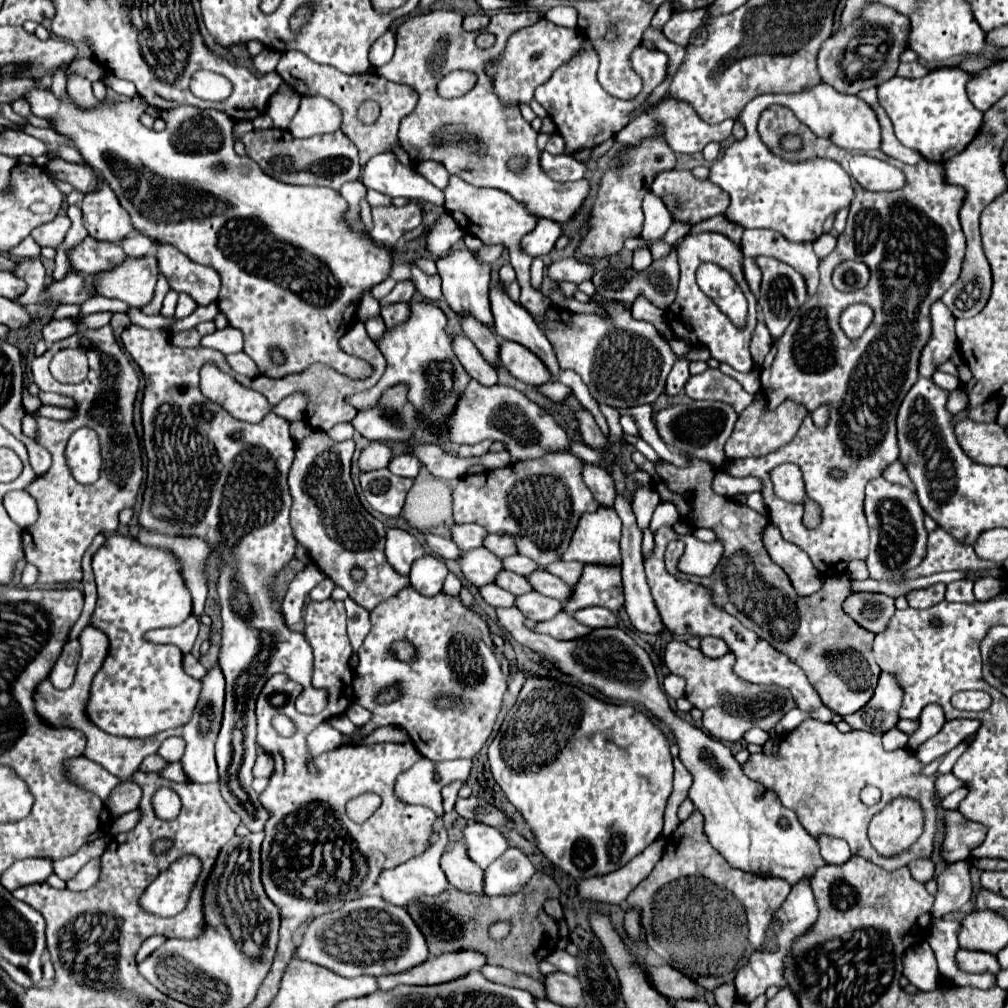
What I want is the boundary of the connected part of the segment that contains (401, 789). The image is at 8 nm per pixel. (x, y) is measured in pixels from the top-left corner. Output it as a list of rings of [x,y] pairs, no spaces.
[[[421,758],[407,772],[397,778],[395,792],[403,802],[421,804],[431,808],[437,816],[443,816],[441,788],[453,780],[467,780],[471,770],[471,760],[449,760],[431,762]]]

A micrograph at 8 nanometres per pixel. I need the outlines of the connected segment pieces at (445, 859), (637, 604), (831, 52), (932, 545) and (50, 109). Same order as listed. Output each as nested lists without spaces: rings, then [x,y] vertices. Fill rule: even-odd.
[[[455,842],[449,850],[443,852],[441,870],[453,888],[475,894],[483,892],[483,870],[469,860],[463,842]]]
[[[617,496],[615,500],[615,512],[619,514],[619,518],[623,520],[623,536],[621,536],[621,554],[623,554],[623,566],[621,566],[621,574],[623,574],[623,588],[625,588],[625,610],[631,618],[631,624],[641,630],[641,632],[649,632],[649,634],[657,634],[663,630],[659,612],[653,604],[647,580],[645,580],[645,570],[643,570],[643,556],[641,556],[641,530],[637,528],[635,522],[635,514],[629,506],[629,502],[621,496]]]
[[[869,4],[857,22],[847,26],[847,30],[833,34],[821,46],[817,58],[821,80],[843,94],[857,94],[859,90],[883,84],[893,78],[899,68],[899,56],[907,48],[907,34],[909,18],[905,14],[879,4]]]
[[[937,528],[935,532],[929,534],[925,560],[917,568],[909,570],[907,578],[921,578],[949,570],[983,570],[983,568],[999,568],[999,566],[979,560],[971,546],[961,546],[943,528]]]
[[[31,90],[25,100],[31,104],[31,112],[35,116],[45,116],[45,118],[53,118],[53,128],[61,134],[65,134],[73,146],[81,152],[81,156],[85,158],[85,162],[89,166],[93,166],[101,178],[111,186],[111,190],[117,194],[121,206],[129,212],[131,220],[133,220],[133,228],[141,234],[145,234],[153,244],[173,244],[179,252],[183,252],[189,260],[197,262],[197,264],[203,264],[203,266],[209,266],[213,270],[219,272],[221,276],[221,298],[219,298],[219,310],[227,316],[229,324],[233,328],[239,328],[245,336],[245,354],[257,364],[259,372],[263,376],[273,376],[273,378],[281,378],[281,376],[289,376],[293,372],[305,372],[305,368],[309,368],[311,364],[327,364],[331,366],[333,370],[341,372],[341,374],[347,374],[351,378],[359,378],[361,374],[361,360],[341,352],[339,348],[339,340],[341,336],[355,324],[355,312],[357,312],[357,306],[359,306],[359,300],[361,296],[371,290],[375,284],[381,284],[385,278],[389,278],[391,274],[391,268],[393,268],[393,252],[389,248],[381,248],[381,244],[373,244],[373,238],[363,230],[363,226],[351,226],[347,224],[345,220],[345,214],[349,212],[349,204],[345,204],[343,196],[331,188],[323,188],[323,186],[291,186],[291,184],[283,184],[283,182],[277,182],[275,178],[267,176],[253,160],[249,160],[249,156],[237,156],[235,150],[233,150],[233,120],[225,114],[225,112],[219,112],[219,110],[201,110],[201,108],[193,108],[193,106],[177,106],[177,108],[171,108],[171,110],[165,110],[163,112],[163,118],[167,122],[165,130],[163,132],[155,132],[155,130],[149,130],[145,128],[141,122],[139,122],[139,114],[145,110],[145,102],[143,98],[135,96],[133,100],[129,102],[115,102],[115,104],[109,104],[109,102],[101,102],[97,108],[93,110],[79,110],[71,100],[69,96],[65,96],[63,100],[55,98],[51,90],[47,92],[37,92],[37,90]],[[223,162],[225,168],[221,168],[221,172],[217,172],[217,164]],[[271,348],[281,348],[285,352],[285,362],[283,366],[273,366],[271,364],[271,358],[267,356],[267,352]]]

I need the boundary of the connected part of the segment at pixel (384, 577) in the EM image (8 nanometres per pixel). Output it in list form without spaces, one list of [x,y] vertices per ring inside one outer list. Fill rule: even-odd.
[[[313,432],[305,440],[301,440],[295,448],[295,460],[289,470],[289,488],[293,496],[293,506],[291,506],[291,528],[295,540],[309,552],[309,558],[313,564],[329,576],[337,586],[345,588],[349,592],[349,598],[361,604],[367,610],[373,610],[377,604],[387,600],[389,596],[395,596],[401,592],[401,588],[409,586],[409,578],[397,574],[387,558],[385,558],[385,526],[373,518],[359,502],[355,494],[355,486],[351,482],[351,458],[355,452],[355,442],[345,440],[345,442],[333,442],[325,432]],[[353,566],[365,568],[365,580],[363,582],[351,582],[349,570]]]

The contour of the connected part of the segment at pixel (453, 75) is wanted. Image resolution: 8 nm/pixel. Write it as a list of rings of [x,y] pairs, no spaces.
[[[465,70],[449,72],[447,76],[443,76],[443,78],[439,80],[439,84],[437,84],[437,94],[439,94],[441,98],[465,96],[465,92],[469,92],[475,82],[477,82],[477,76],[473,76],[473,72],[465,72]]]

